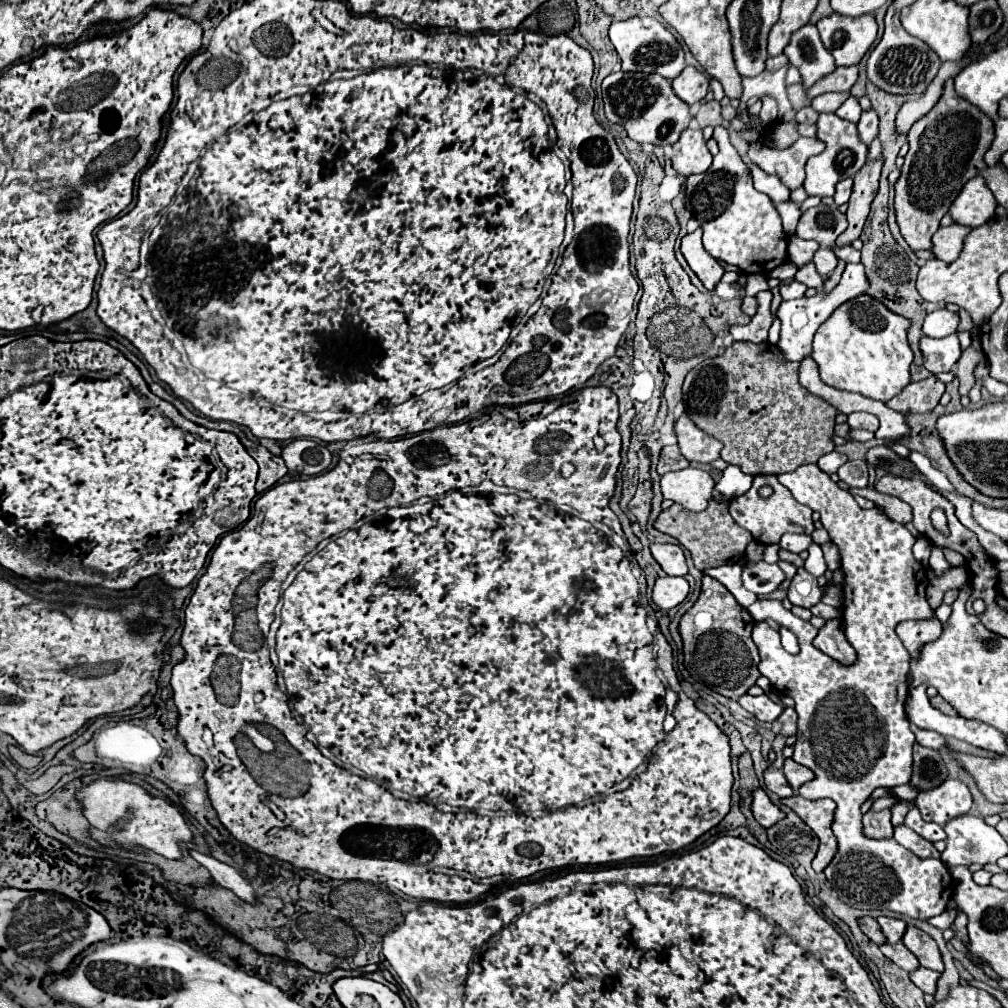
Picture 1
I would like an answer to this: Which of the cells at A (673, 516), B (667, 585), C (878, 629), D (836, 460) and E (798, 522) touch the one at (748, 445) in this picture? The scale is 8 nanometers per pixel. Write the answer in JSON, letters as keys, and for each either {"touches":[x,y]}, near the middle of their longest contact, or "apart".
{"A":"apart","B":"apart","C":{"touches":[797,467]},"D":{"touches":[824,455]},"E":{"touches":[765,473]}}

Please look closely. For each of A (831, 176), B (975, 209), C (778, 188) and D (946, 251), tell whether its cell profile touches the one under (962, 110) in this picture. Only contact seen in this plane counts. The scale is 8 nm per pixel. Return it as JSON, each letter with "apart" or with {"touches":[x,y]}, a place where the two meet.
{"A":"apart","B":{"touches":[961,190]},"C":"apart","D":{"touches":[931,238]}}

